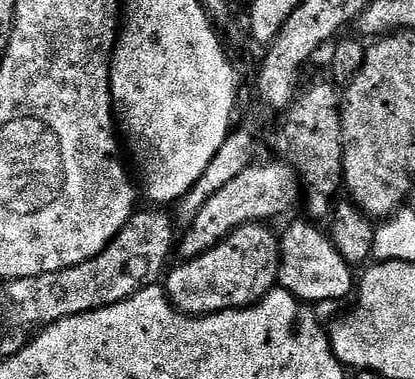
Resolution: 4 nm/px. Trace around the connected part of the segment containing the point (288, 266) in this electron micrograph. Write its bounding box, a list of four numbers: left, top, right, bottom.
[278,222,355,304]

